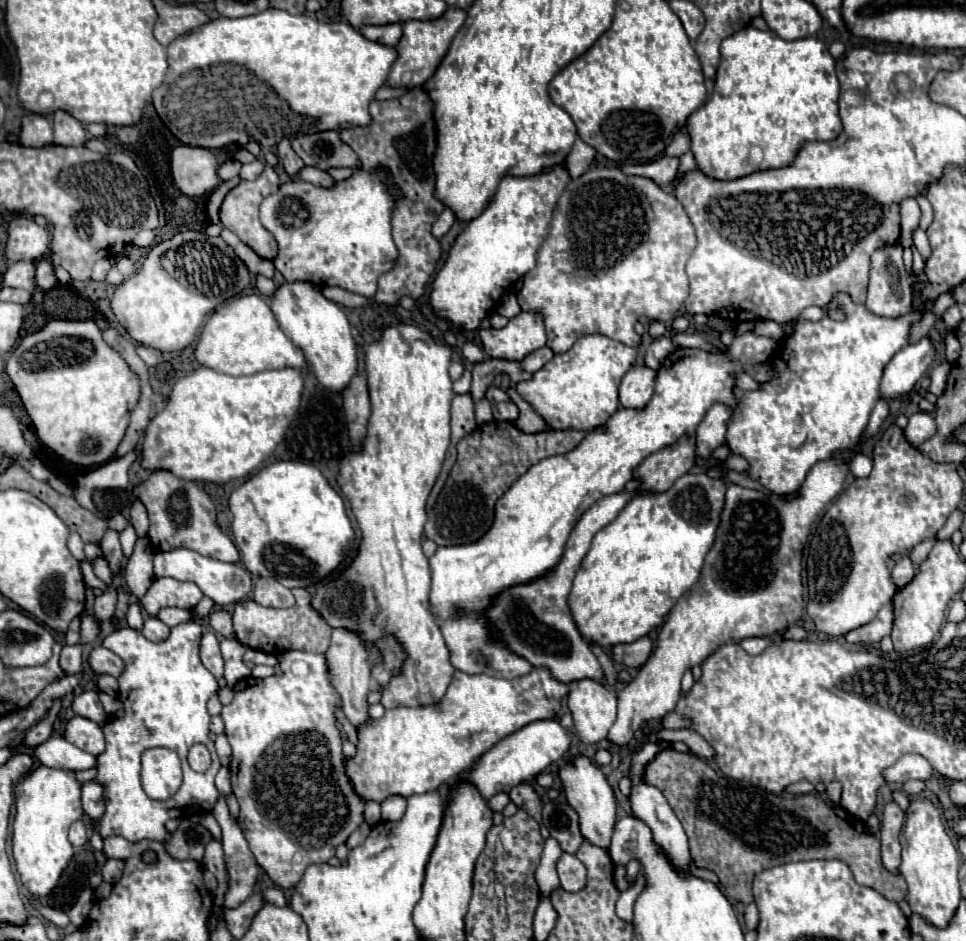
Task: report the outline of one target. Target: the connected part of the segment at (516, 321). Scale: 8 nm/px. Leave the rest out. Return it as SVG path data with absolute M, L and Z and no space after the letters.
M519 313L503 329L483 329L479 335L489 357L507 361L521 361L547 341L539 313Z

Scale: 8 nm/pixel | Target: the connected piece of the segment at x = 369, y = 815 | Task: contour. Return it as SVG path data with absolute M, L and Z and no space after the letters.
M367 801L365 803L365 823L367 825L377 825L381 819L381 807L377 801Z

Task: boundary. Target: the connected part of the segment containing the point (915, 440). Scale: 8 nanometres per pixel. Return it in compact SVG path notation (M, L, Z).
M915 413L909 417L909 425L905 427L905 437L913 447L919 447L921 443L925 443L927 439L931 439L937 431L935 419L929 413Z

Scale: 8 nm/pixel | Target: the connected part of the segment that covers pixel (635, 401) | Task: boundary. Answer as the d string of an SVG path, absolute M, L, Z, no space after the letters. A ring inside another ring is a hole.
M635 365L627 371L619 385L619 401L623 407L645 407L655 389L657 371L647 365Z

